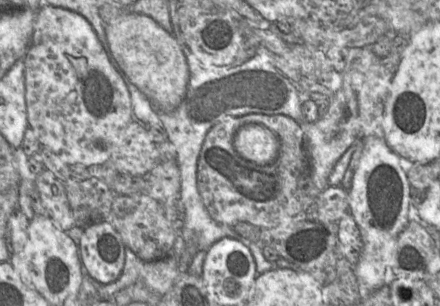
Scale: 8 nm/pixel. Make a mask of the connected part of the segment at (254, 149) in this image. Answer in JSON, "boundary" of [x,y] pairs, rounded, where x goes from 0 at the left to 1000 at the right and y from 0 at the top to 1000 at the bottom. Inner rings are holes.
{"boundary":[[[561,405],[532,451],[532,484],[545,513],[584,539],[620,533],[634,503],[627,441],[593,405]]]}

